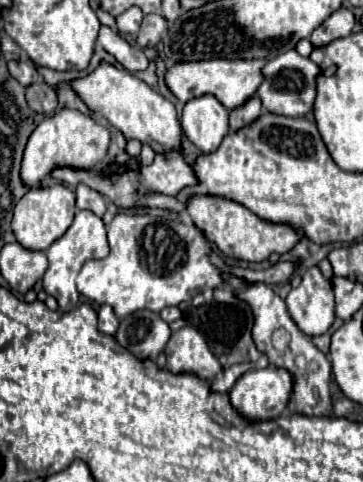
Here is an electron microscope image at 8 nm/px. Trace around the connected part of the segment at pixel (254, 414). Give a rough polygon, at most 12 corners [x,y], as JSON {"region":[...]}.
{"region":[[280,368],[244,374],[228,392],[250,422],[274,420],[292,392]]}

